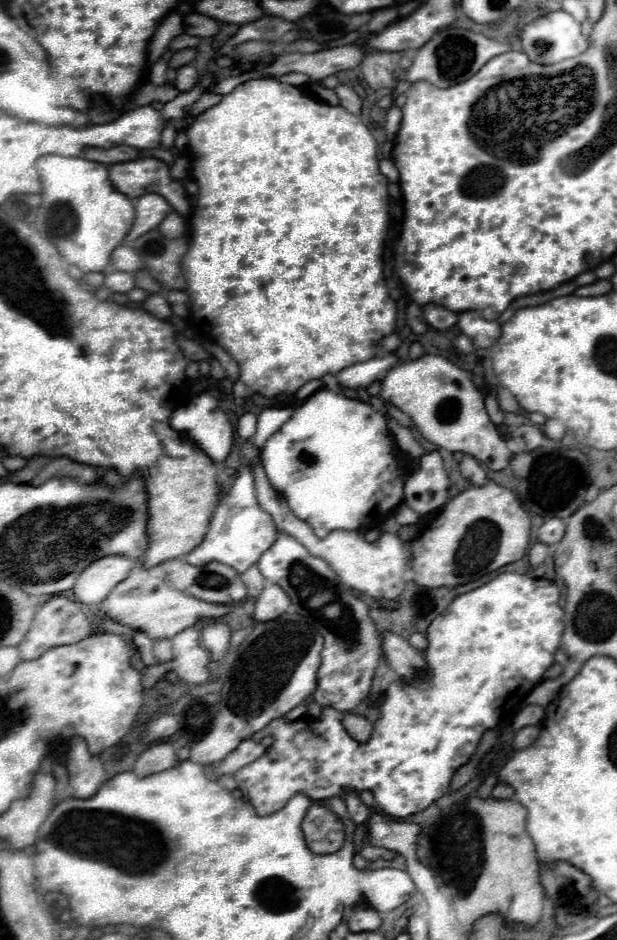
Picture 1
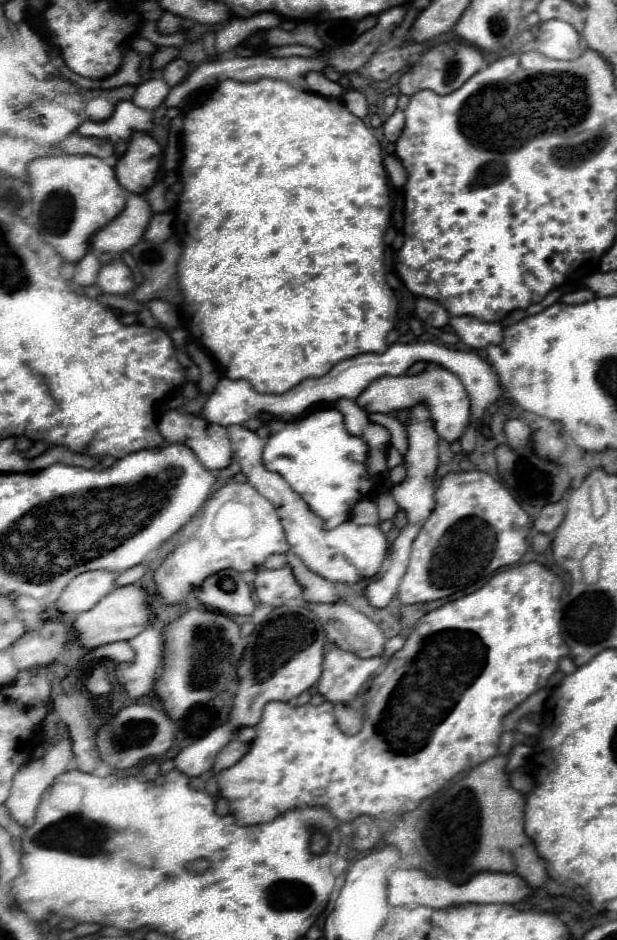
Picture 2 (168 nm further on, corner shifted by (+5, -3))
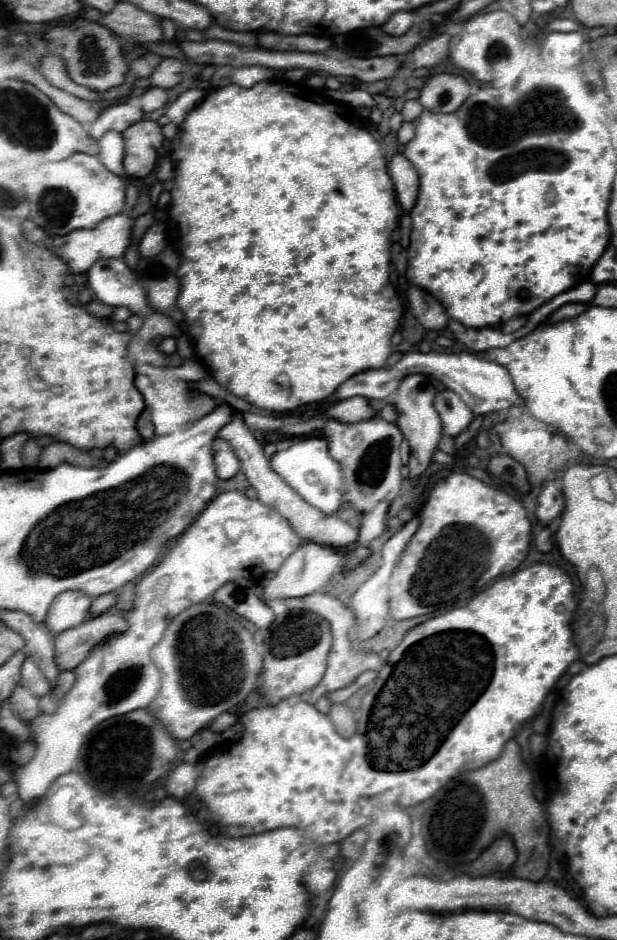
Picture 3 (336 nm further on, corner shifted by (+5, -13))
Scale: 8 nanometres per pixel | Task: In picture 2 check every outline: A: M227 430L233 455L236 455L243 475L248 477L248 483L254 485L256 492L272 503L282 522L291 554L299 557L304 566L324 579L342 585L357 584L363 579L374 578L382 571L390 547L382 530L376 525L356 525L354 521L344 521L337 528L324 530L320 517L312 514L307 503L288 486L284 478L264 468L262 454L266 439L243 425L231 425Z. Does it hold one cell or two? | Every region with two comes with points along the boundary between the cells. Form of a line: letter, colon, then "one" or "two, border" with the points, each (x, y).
A: one

